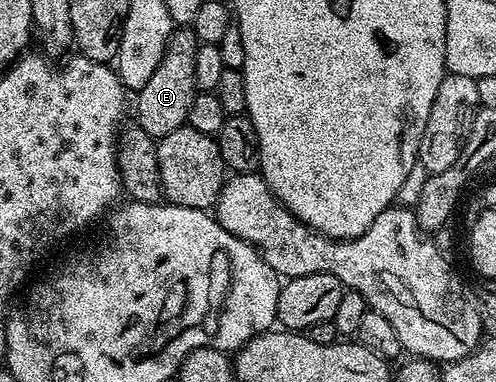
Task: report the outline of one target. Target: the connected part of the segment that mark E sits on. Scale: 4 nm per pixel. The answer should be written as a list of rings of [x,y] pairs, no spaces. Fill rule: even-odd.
[[[174,28],[169,41],[165,44],[163,59],[159,63],[159,67],[155,67],[155,75],[151,75],[151,79],[147,79],[147,83],[143,83],[143,87],[136,90],[137,121],[135,121],[135,125],[136,128],[142,129],[148,137],[154,139],[166,137],[167,135],[171,135],[171,131],[181,128],[182,125],[188,122],[191,103],[195,99],[197,92],[199,92],[195,83],[195,55],[197,54],[198,44],[199,42],[192,28]]]

